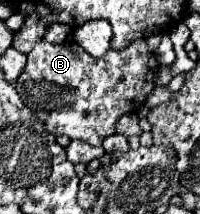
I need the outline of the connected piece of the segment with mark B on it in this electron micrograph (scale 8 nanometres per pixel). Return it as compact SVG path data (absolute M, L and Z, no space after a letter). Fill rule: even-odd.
M40 40L28 54L28 64L16 80L16 92L20 94L24 106L30 108L46 124L46 128L54 132L54 136L66 134L70 140L84 140L92 146L102 146L102 140L114 134L116 120L144 104L150 88L156 84L158 68L160 66L156 62L156 56L146 48L144 40L132 40L122 50L108 50L102 58L90 56L76 42L50 44L46 40Z

